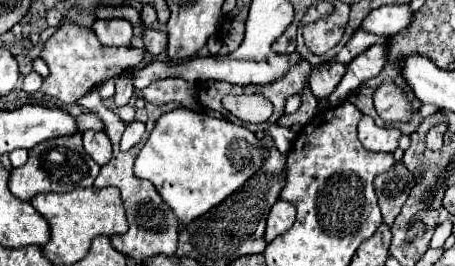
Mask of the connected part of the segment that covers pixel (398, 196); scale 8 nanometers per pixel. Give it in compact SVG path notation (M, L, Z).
M395 162L387 172L379 174L373 184L379 198L379 208L383 212L383 222L391 226L415 184L415 176L403 162Z

